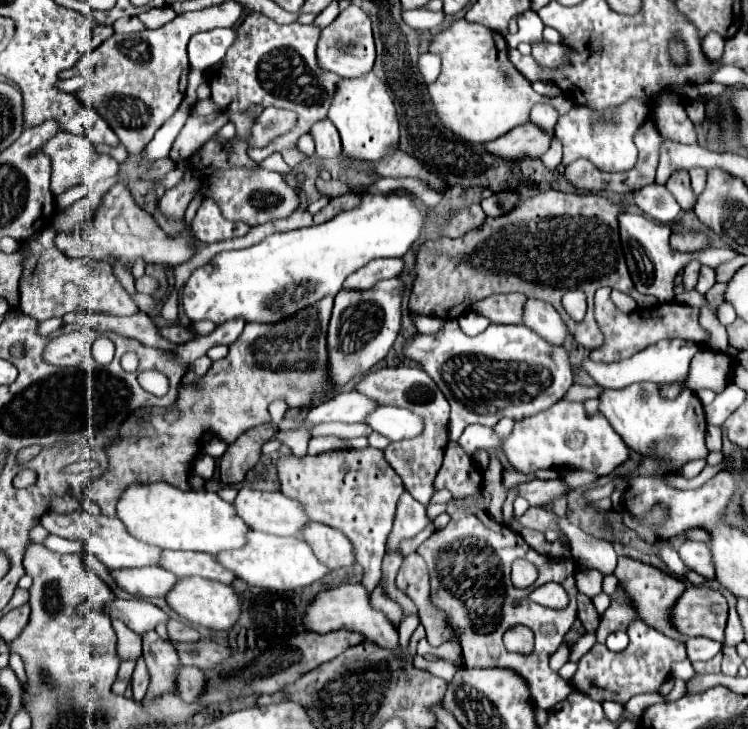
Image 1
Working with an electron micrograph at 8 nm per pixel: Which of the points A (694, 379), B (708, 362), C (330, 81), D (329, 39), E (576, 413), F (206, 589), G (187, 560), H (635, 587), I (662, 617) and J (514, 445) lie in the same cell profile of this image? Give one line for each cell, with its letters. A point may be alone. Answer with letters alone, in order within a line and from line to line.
A B
C
D
E J
F
G
H I

